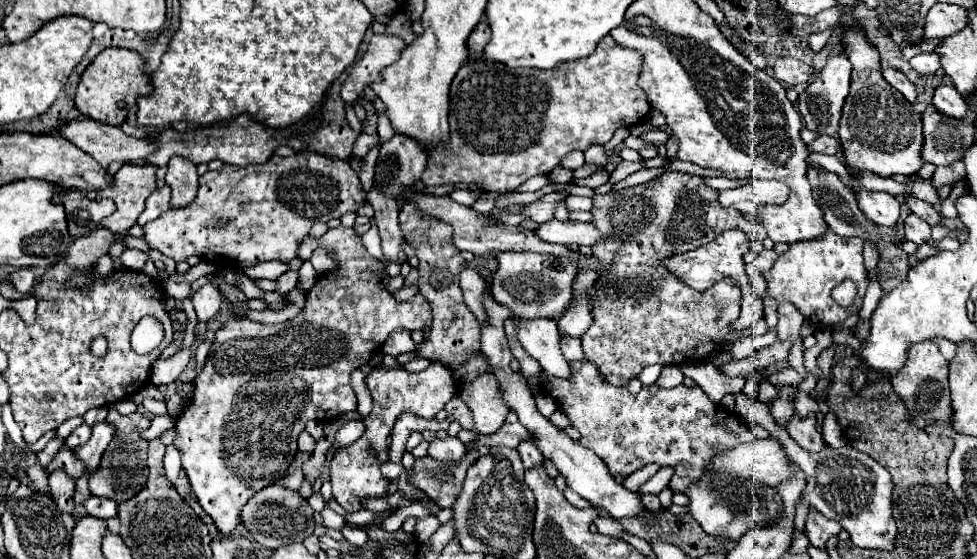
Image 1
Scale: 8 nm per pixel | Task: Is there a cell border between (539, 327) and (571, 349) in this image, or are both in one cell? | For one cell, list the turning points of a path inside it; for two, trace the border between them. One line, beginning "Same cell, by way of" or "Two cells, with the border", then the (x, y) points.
Two cells, with the border (561, 337), (560, 348), (562, 349), (562, 354), (564, 355), (564, 358), (566, 358), (566, 360), (569, 361)

